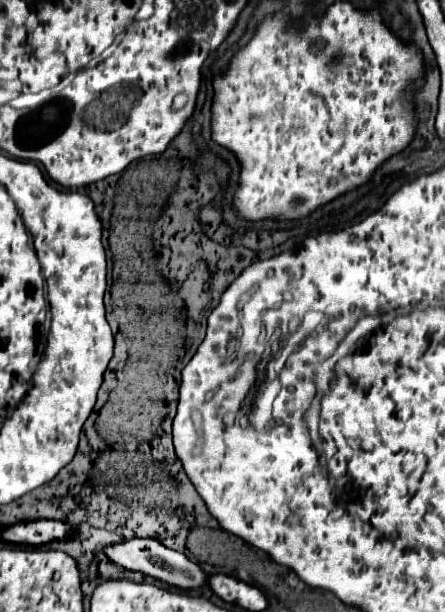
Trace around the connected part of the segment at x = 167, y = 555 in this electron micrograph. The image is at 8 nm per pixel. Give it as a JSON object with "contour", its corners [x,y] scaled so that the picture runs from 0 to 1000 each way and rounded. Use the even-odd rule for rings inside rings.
{"contour":[[[292,881],[292,884],[274,884],[274,887],[256,887],[256,891],[238,891],[234,894],[234,907],[243,910],[243,917],[252,917],[261,926],[270,930],[288,930],[288,933],[319,933],[324,940],[337,940],[346,946],[360,946],[378,956],[391,959],[409,959],[409,962],[440,962],[463,956],[463,936],[431,920],[422,910],[413,910],[400,900],[387,900],[378,894],[369,894],[360,884],[351,881]]]}

